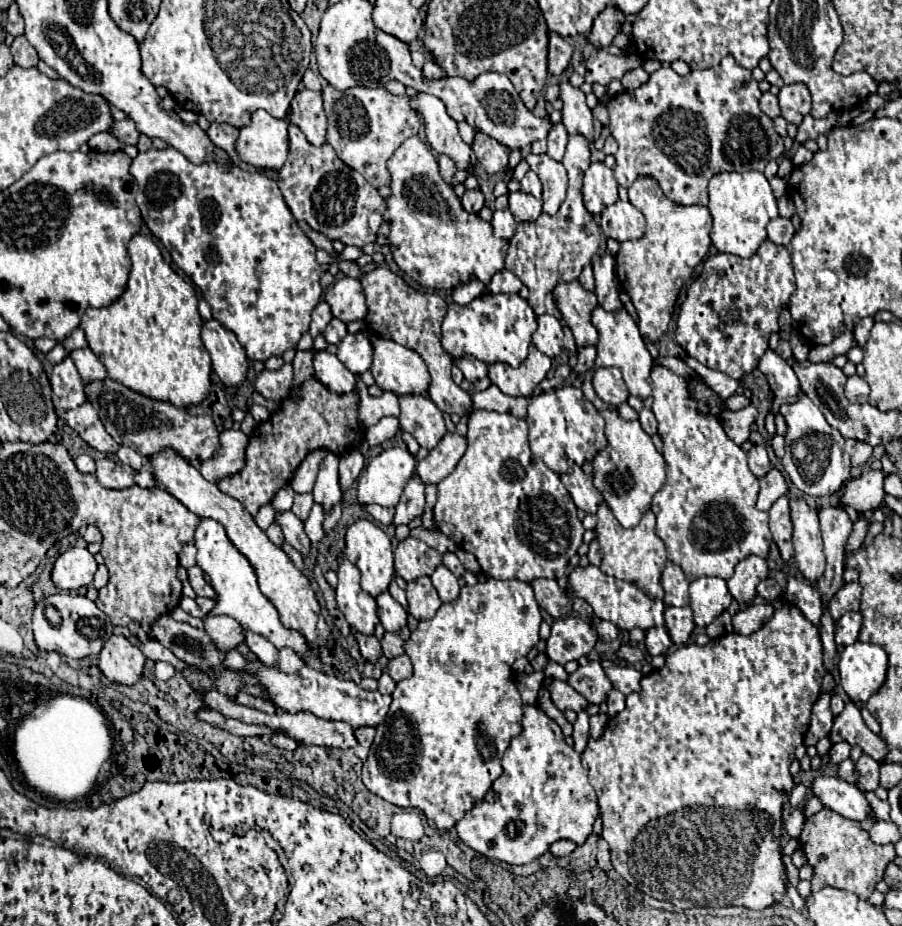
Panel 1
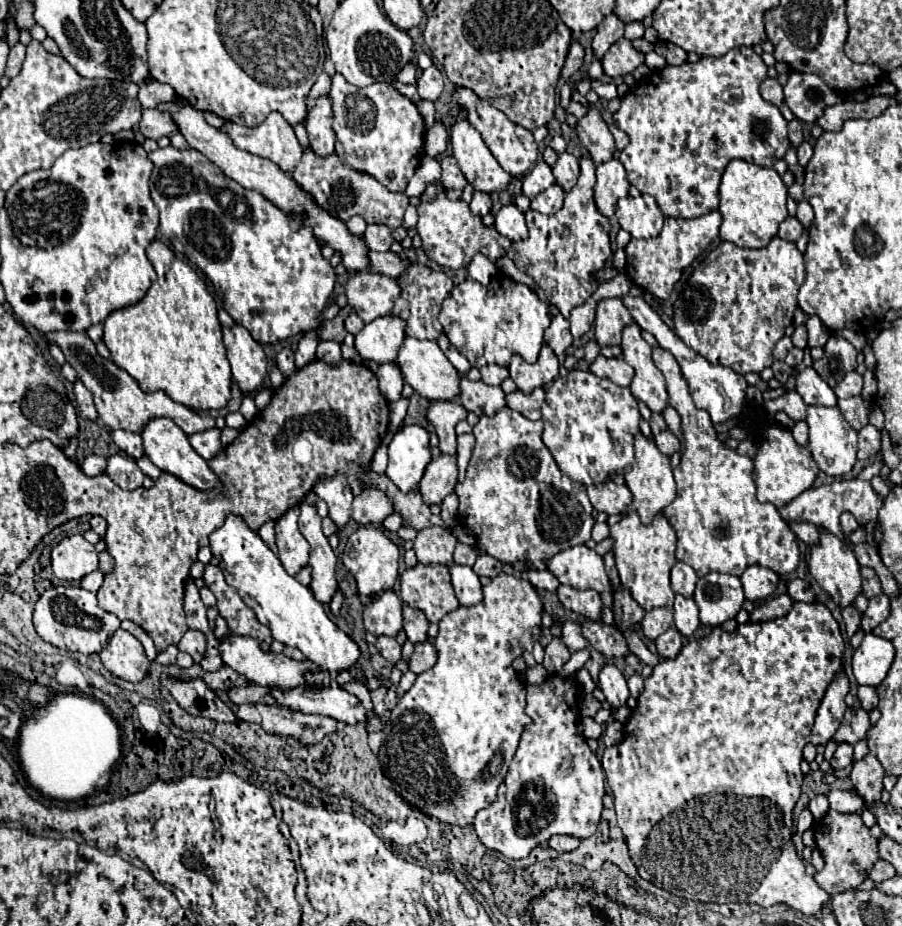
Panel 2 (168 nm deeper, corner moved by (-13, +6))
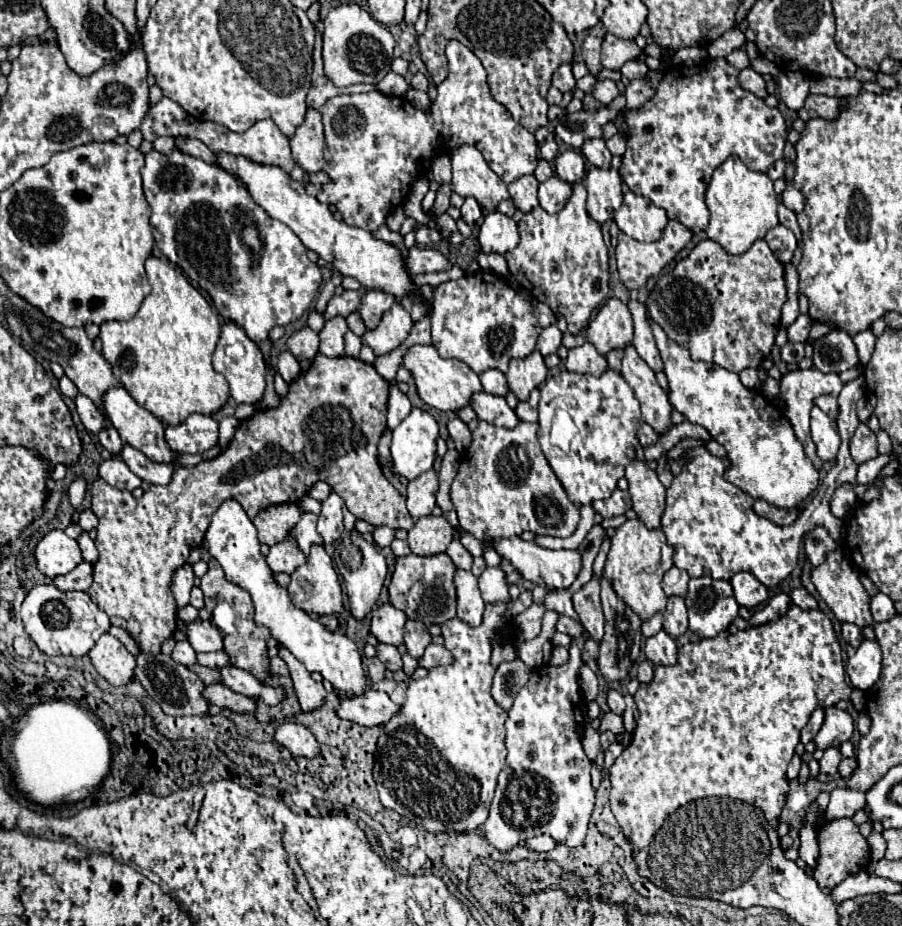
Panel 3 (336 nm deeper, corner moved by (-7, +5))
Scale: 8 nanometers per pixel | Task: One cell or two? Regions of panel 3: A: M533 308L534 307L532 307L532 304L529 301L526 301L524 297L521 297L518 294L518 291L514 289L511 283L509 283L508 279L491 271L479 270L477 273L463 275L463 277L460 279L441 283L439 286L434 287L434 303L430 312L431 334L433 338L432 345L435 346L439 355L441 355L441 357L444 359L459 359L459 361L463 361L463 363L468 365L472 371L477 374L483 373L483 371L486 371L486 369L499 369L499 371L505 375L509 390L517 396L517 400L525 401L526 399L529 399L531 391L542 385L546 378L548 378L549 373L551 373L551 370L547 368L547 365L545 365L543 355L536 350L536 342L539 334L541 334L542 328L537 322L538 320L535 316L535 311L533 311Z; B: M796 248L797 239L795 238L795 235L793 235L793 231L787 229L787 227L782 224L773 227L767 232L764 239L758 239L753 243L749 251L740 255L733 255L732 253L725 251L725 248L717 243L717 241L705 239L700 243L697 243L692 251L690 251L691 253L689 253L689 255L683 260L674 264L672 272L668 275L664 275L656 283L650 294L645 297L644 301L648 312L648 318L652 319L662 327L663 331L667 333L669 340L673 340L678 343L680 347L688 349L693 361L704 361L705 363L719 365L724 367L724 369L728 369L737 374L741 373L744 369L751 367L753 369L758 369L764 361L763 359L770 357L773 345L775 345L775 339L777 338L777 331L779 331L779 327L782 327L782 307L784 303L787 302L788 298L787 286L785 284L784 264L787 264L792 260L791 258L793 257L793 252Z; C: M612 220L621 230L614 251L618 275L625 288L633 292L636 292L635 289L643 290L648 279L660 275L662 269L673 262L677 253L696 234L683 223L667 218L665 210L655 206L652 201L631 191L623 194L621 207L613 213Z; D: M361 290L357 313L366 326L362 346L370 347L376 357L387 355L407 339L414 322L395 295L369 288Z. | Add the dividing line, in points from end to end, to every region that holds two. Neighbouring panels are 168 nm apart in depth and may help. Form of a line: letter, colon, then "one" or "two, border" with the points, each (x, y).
A: two, border (535, 350), (522, 358), (512, 358), (508, 362), (504, 373)
B: two, border (763, 240), (773, 252), (783, 264)
C: two, border (670, 220), (664, 226), (660, 236), (653, 241), (639, 241), (621, 232)
D: two, border (397, 302), (381, 316), (380, 321), (373, 328), (366, 330)

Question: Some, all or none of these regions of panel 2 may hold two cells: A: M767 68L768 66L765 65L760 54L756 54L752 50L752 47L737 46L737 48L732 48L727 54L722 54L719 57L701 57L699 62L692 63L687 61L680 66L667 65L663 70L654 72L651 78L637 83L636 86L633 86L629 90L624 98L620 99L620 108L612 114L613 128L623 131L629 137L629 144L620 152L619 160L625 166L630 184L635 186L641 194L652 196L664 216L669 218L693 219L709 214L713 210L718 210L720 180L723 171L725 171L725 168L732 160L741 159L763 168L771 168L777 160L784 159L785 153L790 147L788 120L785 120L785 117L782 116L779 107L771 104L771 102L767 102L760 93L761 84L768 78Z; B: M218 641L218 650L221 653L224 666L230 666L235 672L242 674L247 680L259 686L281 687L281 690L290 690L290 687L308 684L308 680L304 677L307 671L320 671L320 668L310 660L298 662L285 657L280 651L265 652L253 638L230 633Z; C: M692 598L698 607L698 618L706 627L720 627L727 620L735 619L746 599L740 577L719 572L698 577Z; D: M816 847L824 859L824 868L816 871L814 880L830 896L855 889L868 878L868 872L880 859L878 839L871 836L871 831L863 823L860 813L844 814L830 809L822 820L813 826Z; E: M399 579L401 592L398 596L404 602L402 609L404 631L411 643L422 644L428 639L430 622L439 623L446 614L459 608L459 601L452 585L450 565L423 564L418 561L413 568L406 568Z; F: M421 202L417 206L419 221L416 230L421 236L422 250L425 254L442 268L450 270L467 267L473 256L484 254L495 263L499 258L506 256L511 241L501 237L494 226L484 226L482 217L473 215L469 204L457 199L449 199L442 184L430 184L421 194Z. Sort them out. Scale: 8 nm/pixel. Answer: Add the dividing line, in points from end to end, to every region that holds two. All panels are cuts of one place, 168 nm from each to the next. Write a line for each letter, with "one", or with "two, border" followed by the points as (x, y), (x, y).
A: one
B: one
C: one
D: one
E: two, border (404, 605), (417, 608), (429, 622)
F: one

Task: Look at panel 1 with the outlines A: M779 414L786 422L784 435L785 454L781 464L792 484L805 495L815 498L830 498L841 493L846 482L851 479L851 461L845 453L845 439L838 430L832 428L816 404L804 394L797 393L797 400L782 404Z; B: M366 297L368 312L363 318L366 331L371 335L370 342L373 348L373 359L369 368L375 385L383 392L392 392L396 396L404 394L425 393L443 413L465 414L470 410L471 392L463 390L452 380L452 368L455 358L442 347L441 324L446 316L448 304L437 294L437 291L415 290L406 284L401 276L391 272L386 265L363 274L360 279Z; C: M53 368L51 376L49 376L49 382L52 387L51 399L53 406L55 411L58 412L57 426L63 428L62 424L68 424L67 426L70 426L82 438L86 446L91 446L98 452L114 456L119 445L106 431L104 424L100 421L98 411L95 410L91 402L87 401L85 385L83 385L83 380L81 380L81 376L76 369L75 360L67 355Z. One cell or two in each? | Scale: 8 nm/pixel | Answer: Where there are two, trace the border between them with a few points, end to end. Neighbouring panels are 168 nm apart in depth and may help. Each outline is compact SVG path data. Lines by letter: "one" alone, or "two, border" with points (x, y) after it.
A: one
B: two, border (371, 335), (374, 334), (393, 339), (413, 349), (420, 356), (429, 375), (426, 393)
C: two, border (86, 401), (75, 408), (58, 412)

